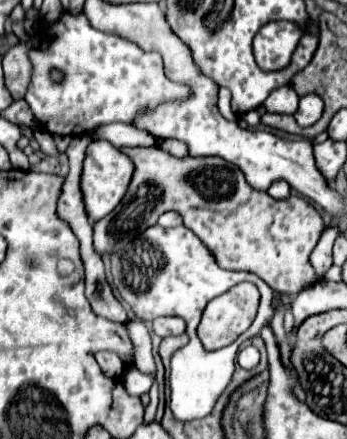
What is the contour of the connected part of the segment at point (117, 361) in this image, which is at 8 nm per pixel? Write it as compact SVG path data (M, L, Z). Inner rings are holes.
M97 352L95 358L97 358L97 364L99 364L99 368L101 368L101 372L105 376L119 378L123 374L123 370L125 370L121 358L117 354L113 354L113 352Z

